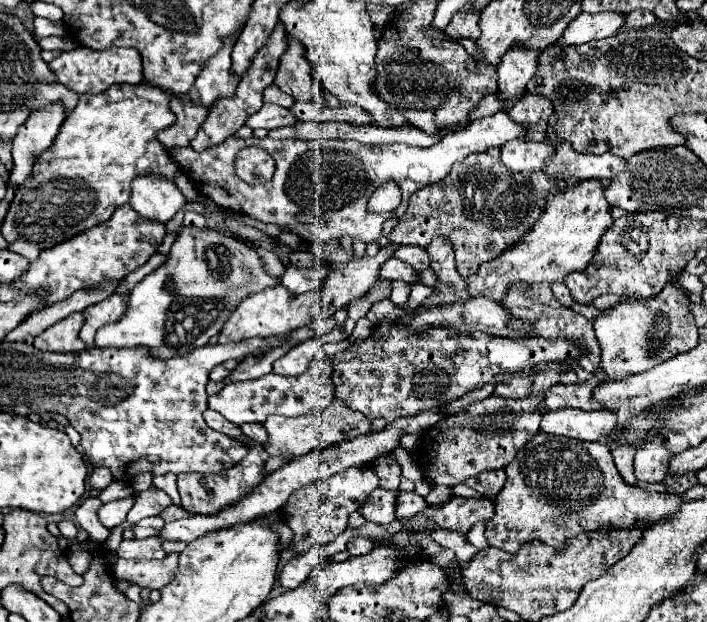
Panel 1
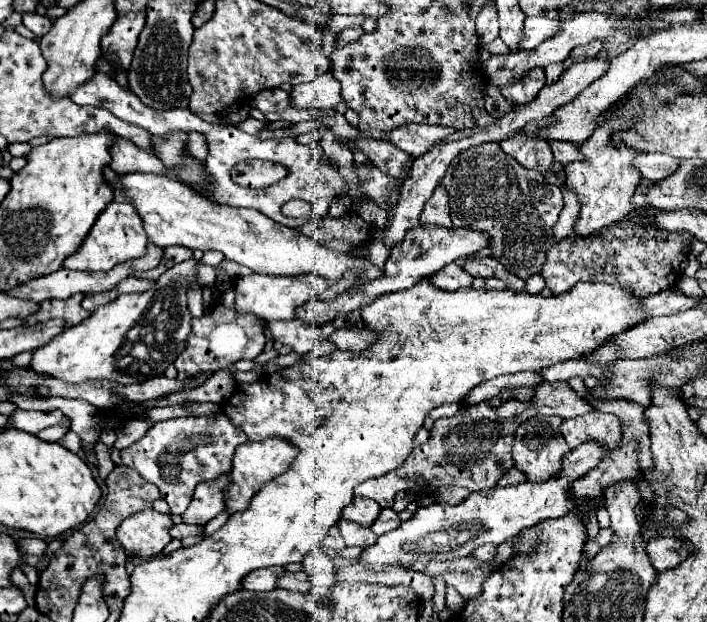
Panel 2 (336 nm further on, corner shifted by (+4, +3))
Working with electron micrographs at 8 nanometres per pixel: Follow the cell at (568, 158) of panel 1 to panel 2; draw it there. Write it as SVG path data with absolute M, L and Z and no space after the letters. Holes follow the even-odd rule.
M638 153L636 155L636 169L640 169L640 175L642 179L648 179L648 181L660 181L668 175L672 175L678 167L680 159L676 157L668 157L668 155L662 155L662 153Z

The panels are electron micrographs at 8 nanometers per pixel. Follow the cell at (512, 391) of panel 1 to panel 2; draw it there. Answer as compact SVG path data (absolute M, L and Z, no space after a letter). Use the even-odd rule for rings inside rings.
M566 381L540 383L536 387L536 395L530 401L526 401L524 407L534 409L540 415L558 415L564 419L578 417L592 409L592 405L586 399L582 399Z

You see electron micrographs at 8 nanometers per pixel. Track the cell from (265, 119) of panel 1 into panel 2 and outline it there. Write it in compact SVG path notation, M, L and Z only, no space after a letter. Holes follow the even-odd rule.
M320 75L310 83L296 85L290 91L290 103L296 109L332 109L340 103L340 81Z

